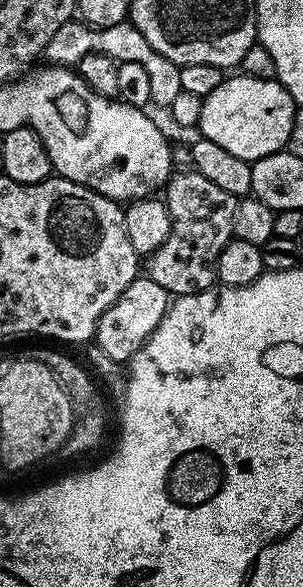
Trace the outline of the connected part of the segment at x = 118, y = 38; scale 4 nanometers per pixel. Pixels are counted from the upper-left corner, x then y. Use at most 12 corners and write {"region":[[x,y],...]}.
{"region":[[71,19],[48,39],[54,67],[89,53],[148,71],[150,100],[168,107],[182,92],[179,66],[129,20],[94,29]]}

